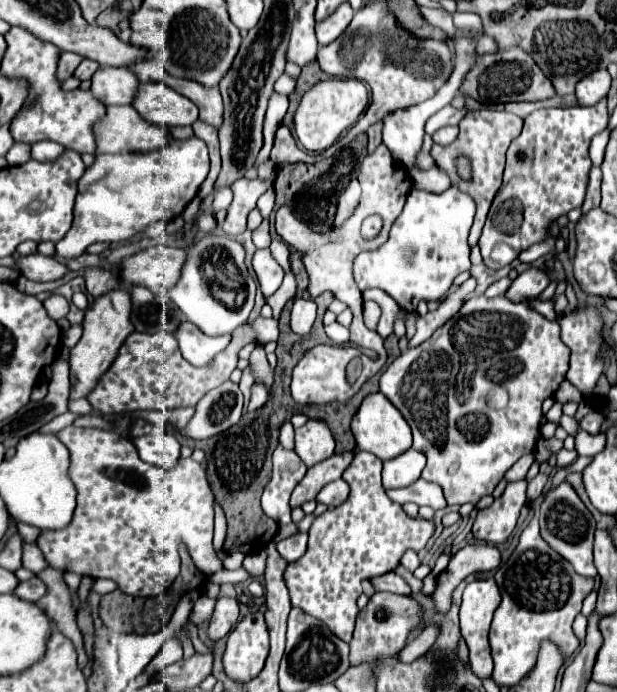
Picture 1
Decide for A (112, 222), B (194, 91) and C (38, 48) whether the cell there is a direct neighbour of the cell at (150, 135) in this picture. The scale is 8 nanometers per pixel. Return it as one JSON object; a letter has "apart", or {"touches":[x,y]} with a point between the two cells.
{"A":{"touches":[134,151]},"B":"apart","C":{"touches":[94,133]}}

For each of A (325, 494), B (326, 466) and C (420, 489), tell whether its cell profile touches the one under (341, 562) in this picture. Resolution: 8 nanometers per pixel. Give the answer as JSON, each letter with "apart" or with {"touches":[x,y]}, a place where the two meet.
{"A":{"touches":[349,492]},"B":{"touches":[349,464]},"C":{"touches":[392,500]}}

